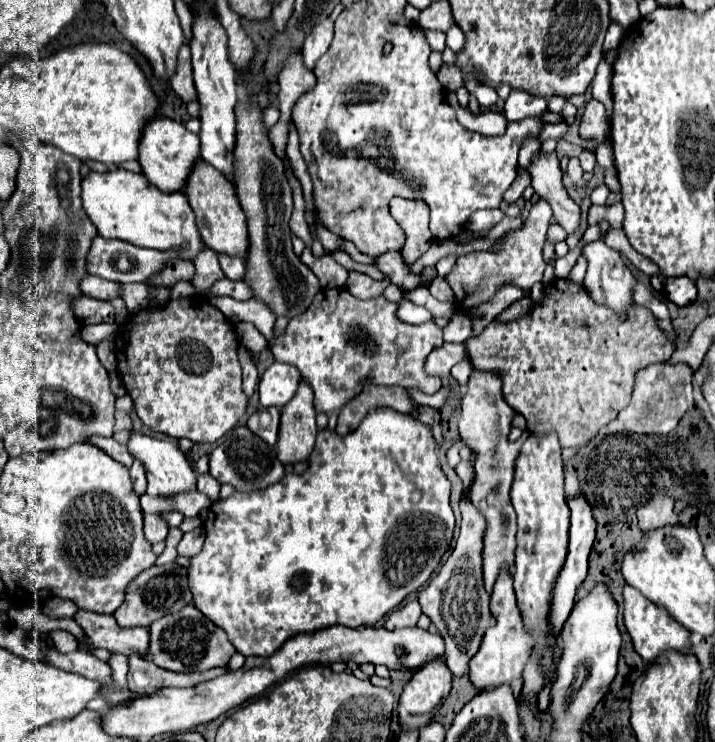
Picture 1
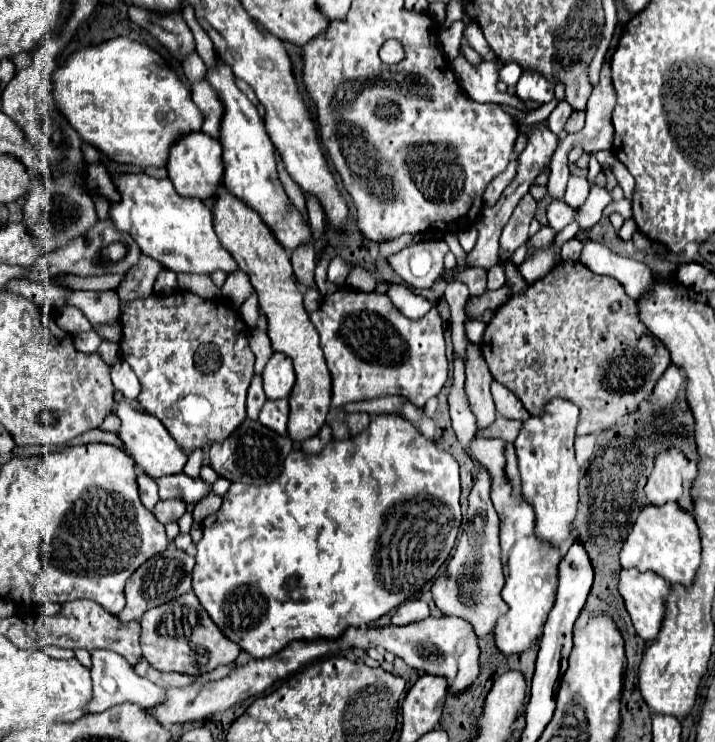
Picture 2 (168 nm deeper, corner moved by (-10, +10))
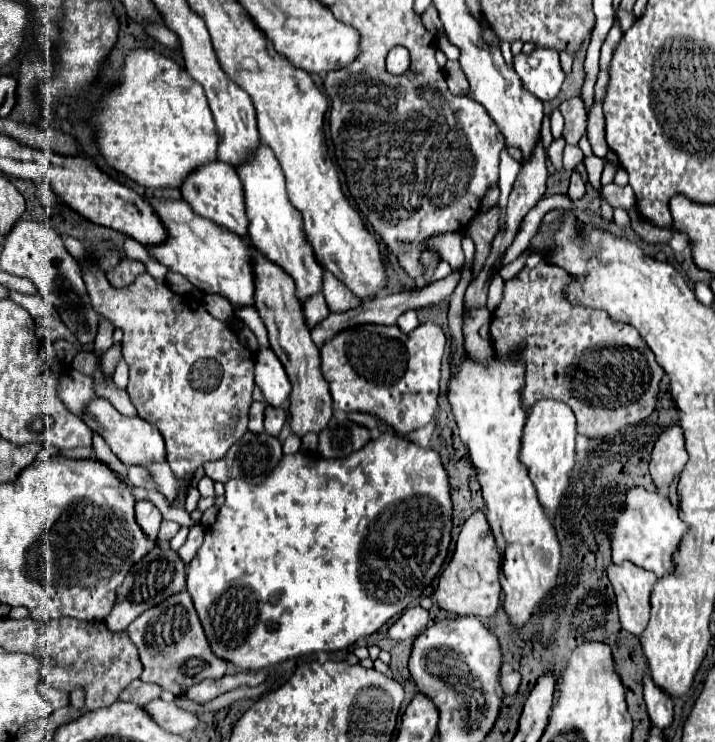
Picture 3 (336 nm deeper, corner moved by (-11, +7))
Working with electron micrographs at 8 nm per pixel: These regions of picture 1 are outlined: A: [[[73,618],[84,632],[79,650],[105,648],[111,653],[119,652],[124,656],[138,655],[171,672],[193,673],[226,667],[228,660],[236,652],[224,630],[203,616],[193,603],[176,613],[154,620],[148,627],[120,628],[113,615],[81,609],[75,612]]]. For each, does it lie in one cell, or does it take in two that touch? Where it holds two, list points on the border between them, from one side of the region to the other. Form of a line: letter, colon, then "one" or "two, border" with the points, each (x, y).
A: two, border (147, 627), (148, 644), (145, 654), (142, 656)

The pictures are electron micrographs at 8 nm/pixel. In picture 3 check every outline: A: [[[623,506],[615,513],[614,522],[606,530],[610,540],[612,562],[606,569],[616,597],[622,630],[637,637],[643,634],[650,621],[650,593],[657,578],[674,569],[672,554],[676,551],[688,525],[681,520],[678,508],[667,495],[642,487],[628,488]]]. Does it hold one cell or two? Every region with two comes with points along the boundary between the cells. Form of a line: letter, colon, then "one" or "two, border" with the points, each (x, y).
A: two, border (611, 562), (618, 564), (626, 560), (650, 570), (658, 577)

